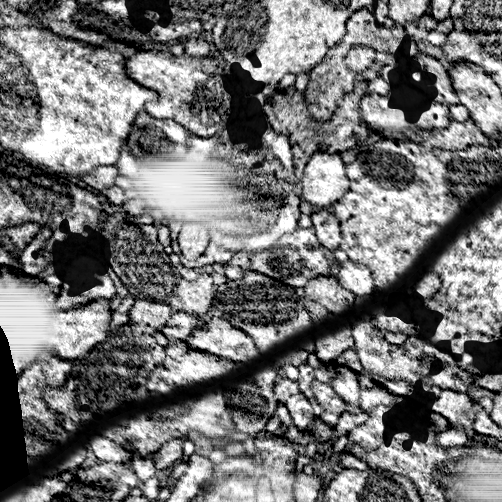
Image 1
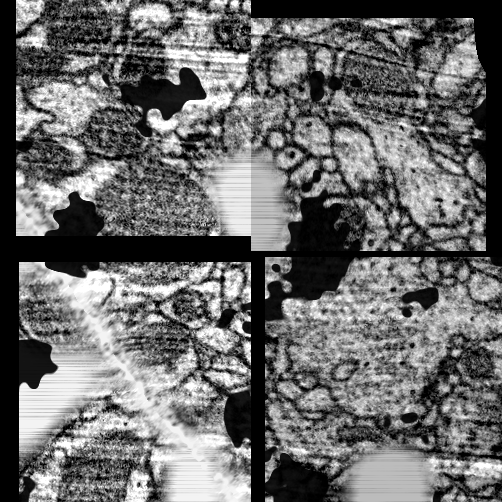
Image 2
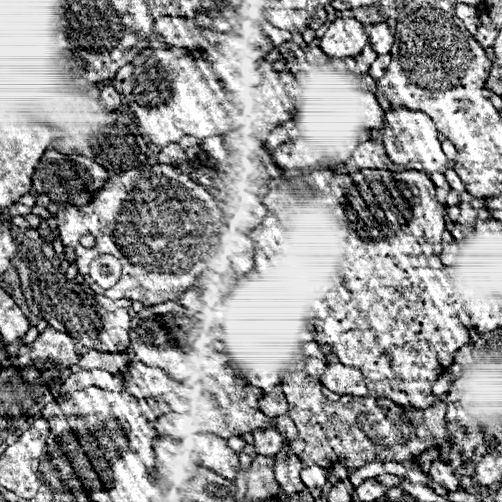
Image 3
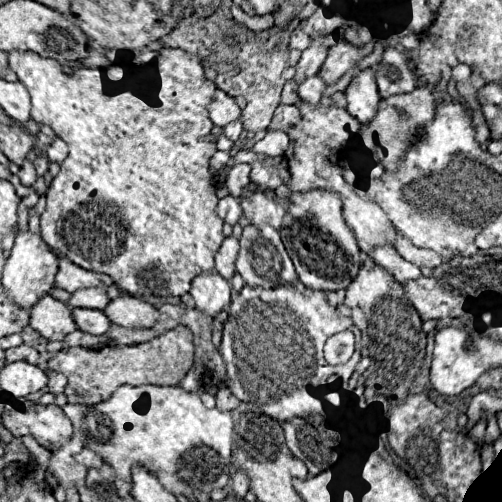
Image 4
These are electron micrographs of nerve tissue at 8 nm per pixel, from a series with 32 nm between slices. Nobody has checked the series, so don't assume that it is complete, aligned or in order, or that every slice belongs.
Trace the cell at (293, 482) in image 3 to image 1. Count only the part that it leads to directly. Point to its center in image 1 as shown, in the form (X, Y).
(347, 386)

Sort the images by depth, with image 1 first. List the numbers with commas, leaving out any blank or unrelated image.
1, 2, 4, 3

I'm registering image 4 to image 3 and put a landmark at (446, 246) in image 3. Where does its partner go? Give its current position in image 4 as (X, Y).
(59, 160)

